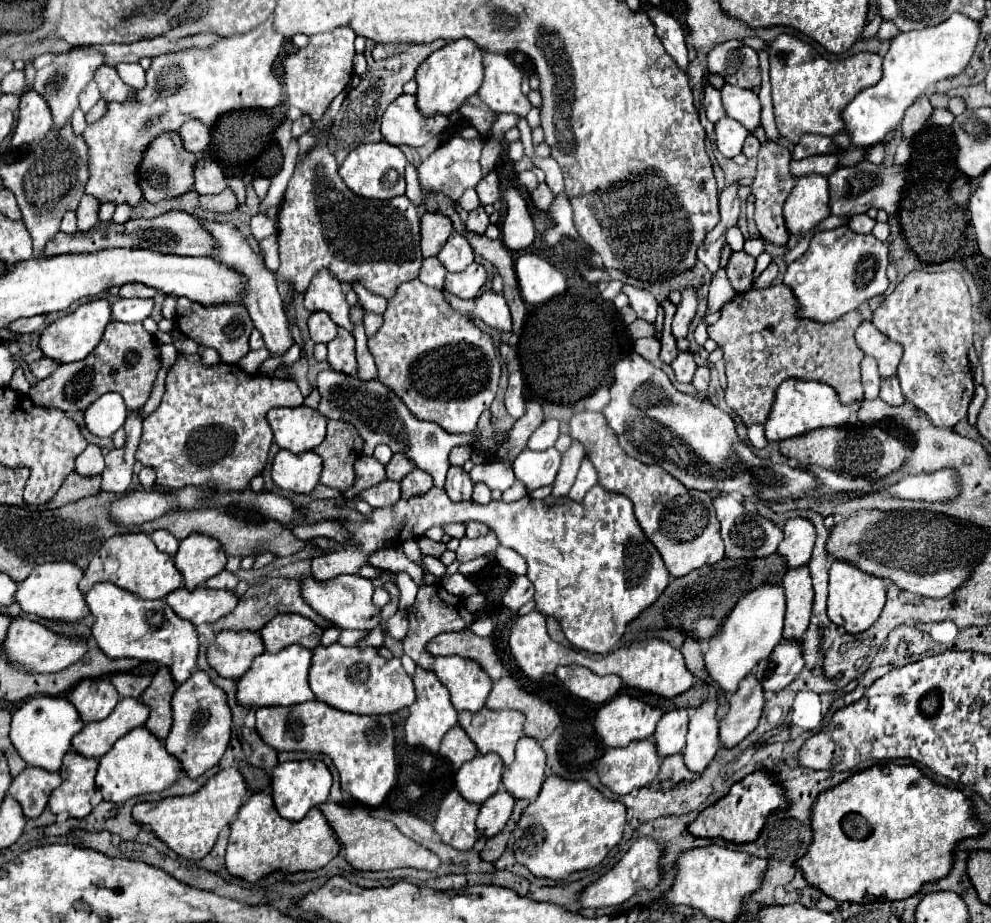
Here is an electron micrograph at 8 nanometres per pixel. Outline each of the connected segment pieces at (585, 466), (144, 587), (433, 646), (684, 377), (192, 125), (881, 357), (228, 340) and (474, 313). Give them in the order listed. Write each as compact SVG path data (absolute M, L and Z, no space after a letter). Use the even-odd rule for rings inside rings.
M582 460L582 464L580 464L580 470L578 470L578 476L576 476L576 482L574 482L574 486L572 486L572 490L570 490L570 498L572 500L576 500L576 502L580 502L582 498L584 498L584 494L594 486L598 482L598 472L596 472L596 468L594 468L594 464L590 464L590 460Z
M130 532L130 534L116 534L102 544L102 548L94 554L94 558L90 560L90 564L84 572L84 578L80 582L80 592L86 594L92 584L104 582L104 580L114 582L116 586L120 586L124 590L130 590L144 600L156 600L156 598L164 598L172 590L182 586L182 572L176 568L174 558L166 552L160 552L148 534ZM108 558L118 560L118 570L114 574L104 572L104 562Z
M460 630L460 632L448 632L440 634L428 644L428 652L432 656L450 656L458 654L464 658L472 658L480 664L480 652L484 656L484 670L490 674L492 680L500 678L500 662L496 658L496 650L492 644L492 638L476 636L472 630Z
M678 354L678 358L670 364L678 382L690 382L696 368L692 368L692 358L688 354Z
M190 120L190 122L186 122L182 128L180 128L180 132L178 132L180 136L182 136L182 142L184 142L184 146L190 150L190 152L204 152L204 150L208 150L208 146L210 146L210 128L208 126L204 126L200 120Z
M862 322L856 328L854 336L856 336L858 348L862 348L864 354L870 354L876 358L882 378L896 374L896 366L898 366L898 360L902 356L902 346L890 342L882 332L878 332L874 328L872 322Z
M178 298L176 304L176 324L180 328L180 332L186 338L192 338L194 342L208 346L208 348L216 348L222 362L226 364L236 364L242 356L248 354L248 338L250 332L254 330L254 324L250 320L250 314L246 312L246 308L242 304L198 304L192 302L188 298Z
M444 290L444 298L452 306L452 310L458 310L458 312L466 314L468 318L478 318L486 326L496 328L500 332L512 330L510 310L508 310L508 304L502 294L494 294L492 290L488 290L476 300L462 300L462 298L456 298Z

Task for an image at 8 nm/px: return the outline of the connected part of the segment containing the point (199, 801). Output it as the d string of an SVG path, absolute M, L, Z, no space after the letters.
M226 768L212 778L190 796L174 796L158 802L142 802L132 808L132 816L140 824L148 824L152 832L168 844L178 856L186 860L202 860L214 846L220 830L230 824L230 820L238 814L244 798L248 794L246 782L238 768Z

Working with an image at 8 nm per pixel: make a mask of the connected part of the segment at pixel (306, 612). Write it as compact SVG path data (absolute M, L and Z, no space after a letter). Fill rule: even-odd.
M268 578L264 584L256 584L250 586L248 592L240 598L238 606L234 608L234 612L230 612L228 616L222 616L220 620L216 620L214 624L210 624L210 628L218 634L222 630L250 630L258 632L268 622L272 620L276 614L284 614L284 612L296 612L302 614L314 622L318 622L318 626L326 628L326 620L322 620L318 614L314 614L314 610L302 600L300 592L298 592L298 580L288 580L288 578Z

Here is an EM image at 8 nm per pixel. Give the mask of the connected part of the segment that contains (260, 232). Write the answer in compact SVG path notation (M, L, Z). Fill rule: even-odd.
M256 214L256 216L252 218L252 222L250 222L250 230L252 230L252 236L254 236L256 240L262 240L262 238L274 234L274 232L276 232L276 226L274 226L274 222L272 222L268 216Z

